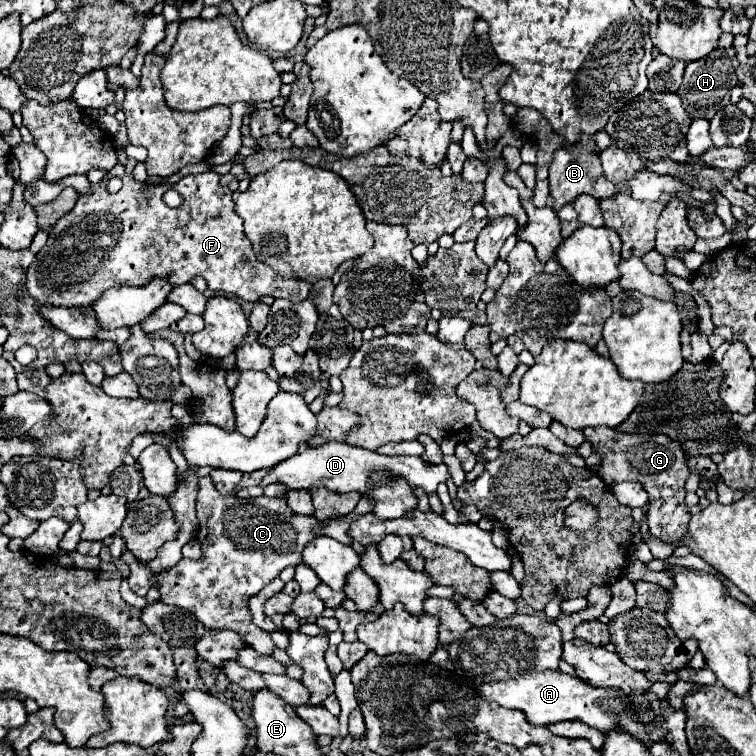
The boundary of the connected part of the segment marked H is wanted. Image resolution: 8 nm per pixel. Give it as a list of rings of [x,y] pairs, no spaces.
[[[716,48],[710,56],[702,58],[702,60],[688,62],[686,70],[684,70],[682,86],[678,88],[678,96],[682,98],[686,112],[692,118],[710,120],[714,116],[714,112],[718,112],[718,108],[726,106],[730,102],[730,88],[738,82],[736,68],[738,68],[738,60],[734,54],[734,48],[728,48],[728,50]]]

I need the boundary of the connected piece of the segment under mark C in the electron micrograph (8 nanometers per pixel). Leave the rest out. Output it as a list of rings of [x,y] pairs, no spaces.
[[[210,476],[200,478],[200,490],[196,498],[196,516],[198,516],[198,532],[196,538],[202,546],[202,560],[180,560],[174,568],[168,570],[168,574],[160,580],[160,594],[166,604],[180,606],[188,612],[192,612],[206,628],[216,628],[216,630],[234,630],[240,634],[240,638],[254,648],[260,654],[270,654],[272,652],[272,640],[268,632],[262,632],[258,626],[252,624],[252,616],[248,610],[246,600],[258,592],[262,586],[272,582],[286,566],[296,566],[302,562],[302,548],[314,540],[318,534],[316,530],[328,526],[332,520],[342,520],[338,518],[328,518],[328,520],[318,520],[314,516],[300,516],[294,514],[288,508],[286,496],[282,498],[268,498],[268,496],[258,496],[250,500],[238,500],[234,494],[220,494],[212,482]]]

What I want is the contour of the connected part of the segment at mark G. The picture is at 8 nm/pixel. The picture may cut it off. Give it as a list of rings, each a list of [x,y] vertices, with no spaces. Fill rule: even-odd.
[[[584,428],[582,430],[586,440],[592,444],[594,452],[602,456],[602,464],[598,472],[602,474],[606,484],[616,484],[616,482],[640,482],[644,490],[648,492],[648,510],[652,516],[648,516],[648,528],[650,534],[660,538],[662,542],[676,542],[682,538],[688,530],[688,520],[690,512],[684,502],[686,490],[684,482],[688,478],[688,464],[686,464],[686,454],[680,448],[678,442],[670,440],[666,434],[660,436],[660,440],[646,440],[644,436],[638,434],[626,434],[618,432],[614,428]]]

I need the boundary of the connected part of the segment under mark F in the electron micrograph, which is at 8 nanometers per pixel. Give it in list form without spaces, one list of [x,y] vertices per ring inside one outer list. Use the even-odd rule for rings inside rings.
[[[116,164],[102,182],[94,186],[90,196],[80,194],[72,212],[62,216],[58,224],[50,230],[46,246],[36,254],[36,260],[28,266],[26,272],[26,288],[32,298],[36,298],[44,306],[90,306],[98,296],[116,286],[140,286],[148,284],[150,278],[162,276],[170,278],[172,284],[186,284],[192,276],[202,276],[208,282],[208,288],[226,296],[236,296],[248,302],[256,302],[262,296],[286,298],[292,302],[300,302],[308,298],[312,288],[310,282],[304,280],[288,280],[272,272],[270,266],[256,260],[252,252],[250,240],[242,230],[242,218],[234,212],[234,200],[228,186],[220,184],[220,174],[204,172],[198,176],[184,176],[180,182],[170,186],[136,182],[130,174],[124,172],[122,164]],[[108,178],[122,178],[122,188],[116,194],[106,190]],[[166,190],[178,190],[184,198],[182,206],[168,208],[162,200]]]

